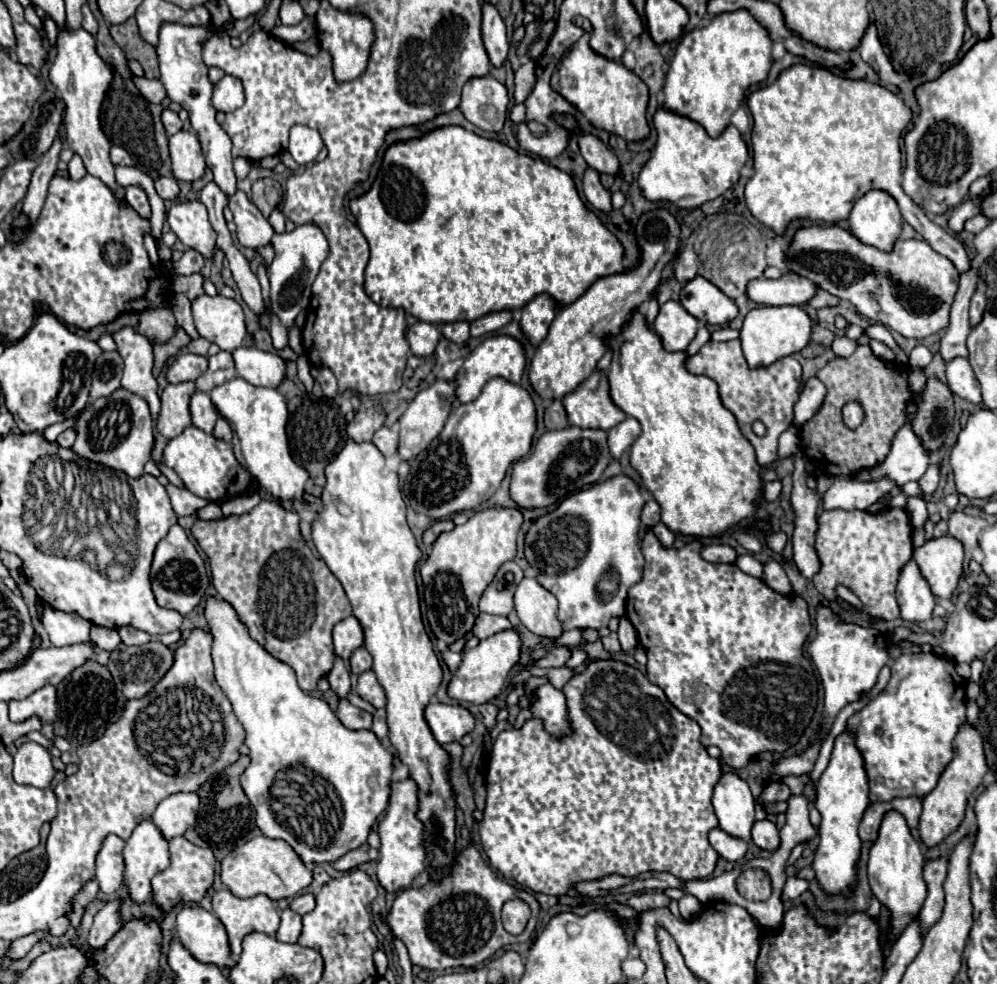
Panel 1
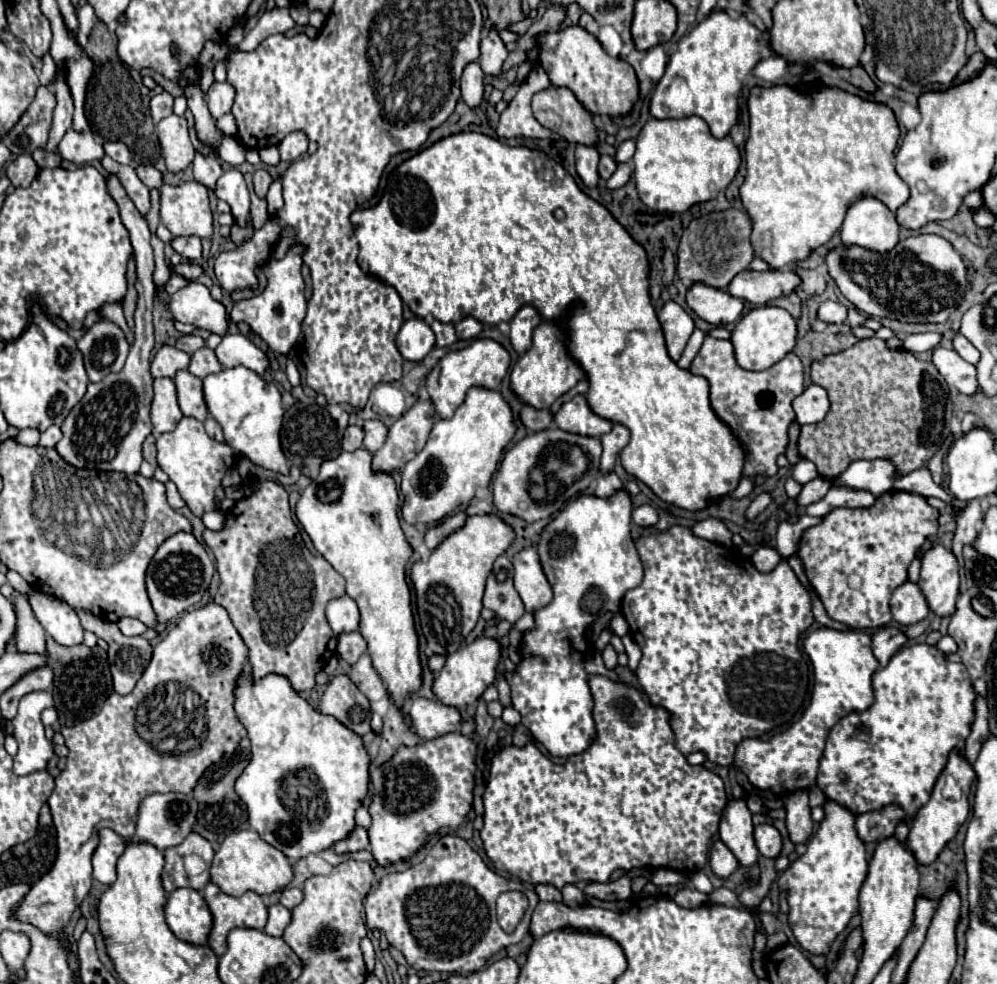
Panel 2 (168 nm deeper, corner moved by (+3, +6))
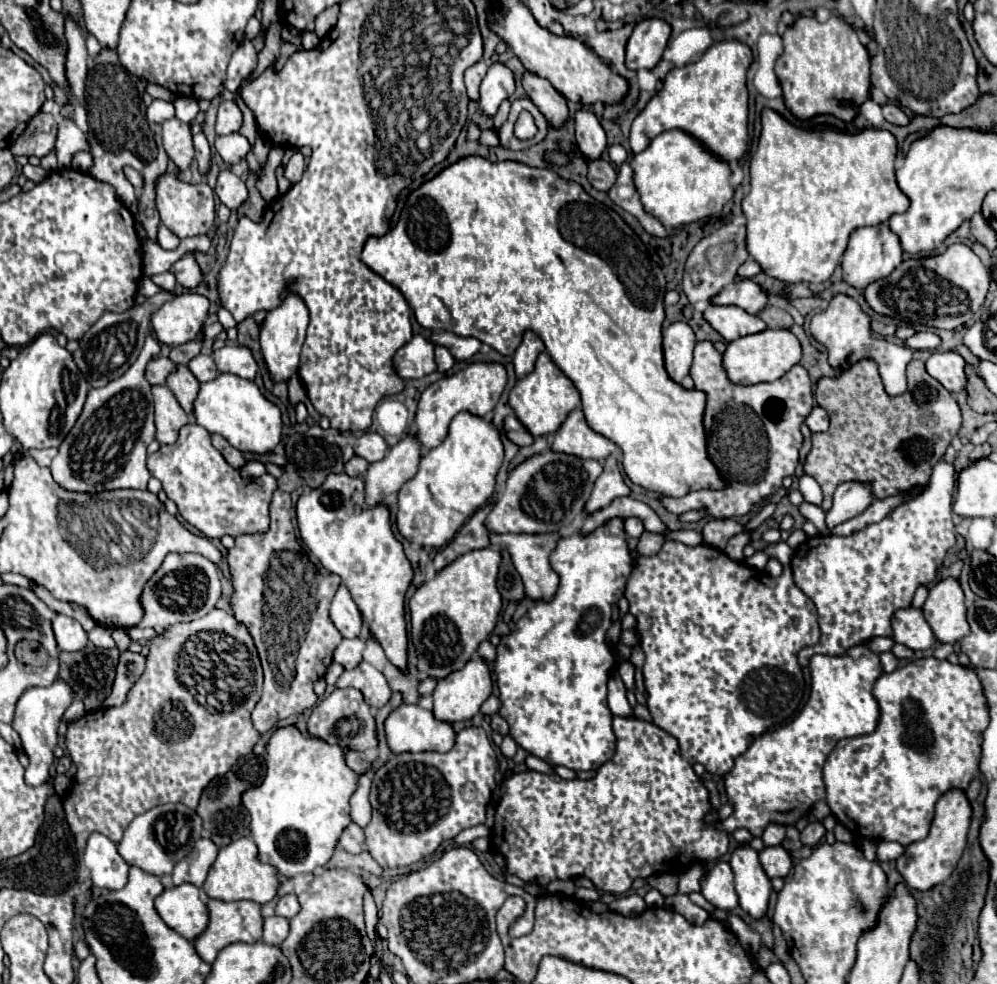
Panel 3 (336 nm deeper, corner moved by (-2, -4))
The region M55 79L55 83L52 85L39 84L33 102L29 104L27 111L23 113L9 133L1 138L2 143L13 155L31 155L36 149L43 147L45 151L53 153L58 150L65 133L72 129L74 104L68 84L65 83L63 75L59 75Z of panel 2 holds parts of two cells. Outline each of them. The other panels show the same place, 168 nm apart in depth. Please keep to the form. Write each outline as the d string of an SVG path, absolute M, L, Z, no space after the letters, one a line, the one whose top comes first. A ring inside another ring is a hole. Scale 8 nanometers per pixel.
M63 75L55 78L55 83L52 84L54 95L57 96L57 106L54 107L52 115L52 125L48 135L48 141L45 144L45 151L53 153L58 150L60 141L65 133L72 129L72 120L74 113L74 104L71 93L68 89L68 84L65 83Z
M40 85L33 102L19 118L9 133L2 137L2 143L13 155L31 155L36 149L45 147L48 141L57 96L51 85Z

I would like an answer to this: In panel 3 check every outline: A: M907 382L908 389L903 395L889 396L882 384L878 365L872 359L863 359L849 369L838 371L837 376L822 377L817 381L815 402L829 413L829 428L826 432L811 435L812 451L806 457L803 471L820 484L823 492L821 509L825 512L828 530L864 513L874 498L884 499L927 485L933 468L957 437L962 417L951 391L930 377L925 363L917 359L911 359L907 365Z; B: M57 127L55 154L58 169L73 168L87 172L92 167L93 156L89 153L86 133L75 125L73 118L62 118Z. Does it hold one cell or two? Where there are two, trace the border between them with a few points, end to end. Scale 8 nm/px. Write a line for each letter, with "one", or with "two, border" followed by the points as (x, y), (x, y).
A: two, border (875, 497), (869, 491), (866, 482), (842, 482), (835, 489), (827, 512)
B: two, border (88, 151), (78, 150), (70, 158), (71, 167)

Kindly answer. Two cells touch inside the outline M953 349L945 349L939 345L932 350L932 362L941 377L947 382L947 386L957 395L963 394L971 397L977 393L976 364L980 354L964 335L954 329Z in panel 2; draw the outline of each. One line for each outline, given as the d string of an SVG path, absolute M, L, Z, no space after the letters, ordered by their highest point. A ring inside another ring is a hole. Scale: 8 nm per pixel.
M954 329L954 332L955 336L952 338L954 351L957 351L958 355L968 363L976 365L980 359L979 351L977 351L977 348L975 348L973 344L961 334L961 332L957 329Z
M939 345L932 350L932 362L941 377L947 382L947 386L957 395L963 394L971 397L977 393L976 365L962 359L954 349L945 349Z

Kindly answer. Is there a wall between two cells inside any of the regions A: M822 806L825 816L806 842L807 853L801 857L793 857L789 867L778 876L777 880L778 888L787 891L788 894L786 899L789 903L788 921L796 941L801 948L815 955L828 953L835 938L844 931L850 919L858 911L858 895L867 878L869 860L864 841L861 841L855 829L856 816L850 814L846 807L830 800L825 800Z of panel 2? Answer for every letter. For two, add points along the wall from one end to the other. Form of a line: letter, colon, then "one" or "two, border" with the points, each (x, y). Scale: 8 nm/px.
A: one

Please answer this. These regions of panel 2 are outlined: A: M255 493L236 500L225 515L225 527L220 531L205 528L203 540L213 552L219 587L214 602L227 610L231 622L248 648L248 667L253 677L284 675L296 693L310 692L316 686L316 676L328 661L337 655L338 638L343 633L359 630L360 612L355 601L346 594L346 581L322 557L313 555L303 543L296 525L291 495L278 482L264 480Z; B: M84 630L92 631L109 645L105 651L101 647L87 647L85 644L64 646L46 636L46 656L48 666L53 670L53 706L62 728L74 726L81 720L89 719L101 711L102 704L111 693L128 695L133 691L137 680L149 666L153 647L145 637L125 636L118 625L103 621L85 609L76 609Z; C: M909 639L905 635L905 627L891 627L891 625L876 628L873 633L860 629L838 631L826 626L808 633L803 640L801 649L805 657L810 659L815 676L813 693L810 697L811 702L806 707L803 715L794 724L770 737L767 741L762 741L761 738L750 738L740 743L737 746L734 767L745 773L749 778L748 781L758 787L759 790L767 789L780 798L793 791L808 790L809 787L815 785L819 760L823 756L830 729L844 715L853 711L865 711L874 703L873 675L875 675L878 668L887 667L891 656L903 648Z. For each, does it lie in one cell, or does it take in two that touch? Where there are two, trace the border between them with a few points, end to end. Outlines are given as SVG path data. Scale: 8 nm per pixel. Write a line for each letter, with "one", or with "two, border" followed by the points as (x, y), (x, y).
A: two, border (345, 594), (333, 598), (325, 607), (325, 618), (337, 638)
B: two, border (106, 651), (109, 671), (114, 691)
C: two, border (871, 633), (871, 651), (880, 667)

